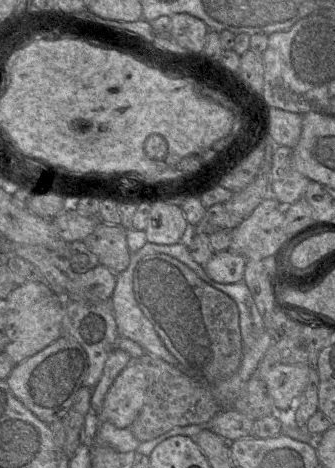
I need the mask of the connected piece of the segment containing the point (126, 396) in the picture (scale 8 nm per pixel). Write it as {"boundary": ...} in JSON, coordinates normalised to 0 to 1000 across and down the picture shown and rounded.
{"boundary":[[[409,769],[349,803],[313,846],[296,908],[319,900],[352,915],[388,915],[421,878],[436,844],[436,808]]]}

